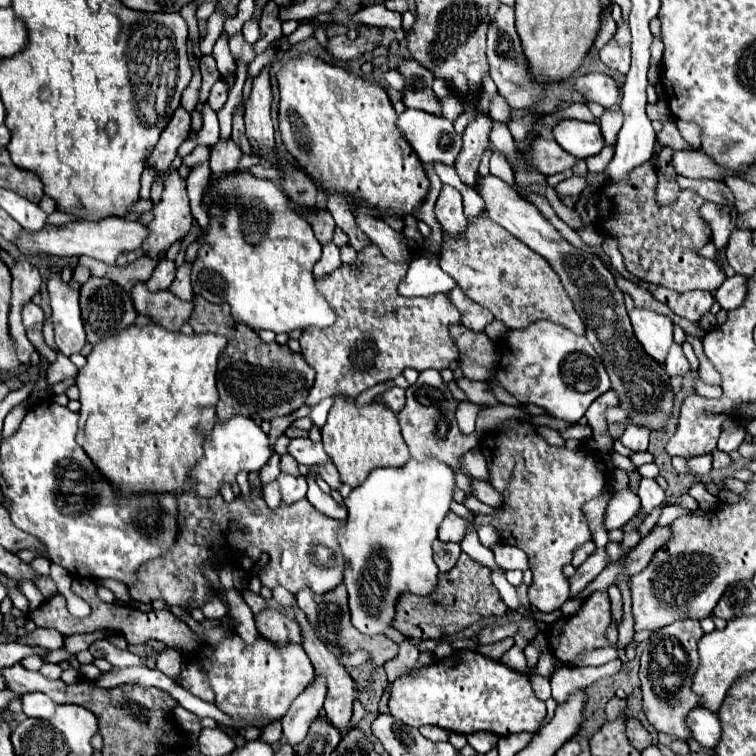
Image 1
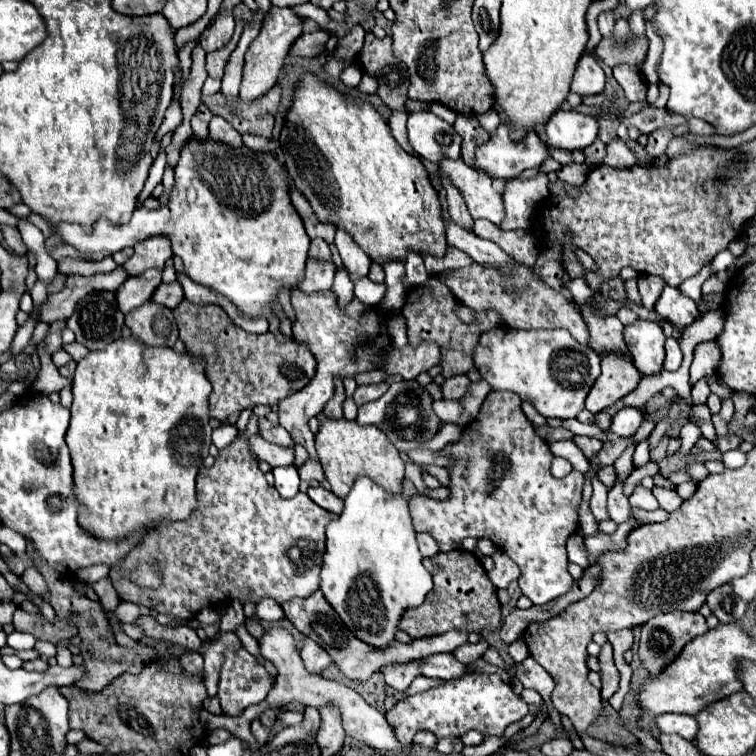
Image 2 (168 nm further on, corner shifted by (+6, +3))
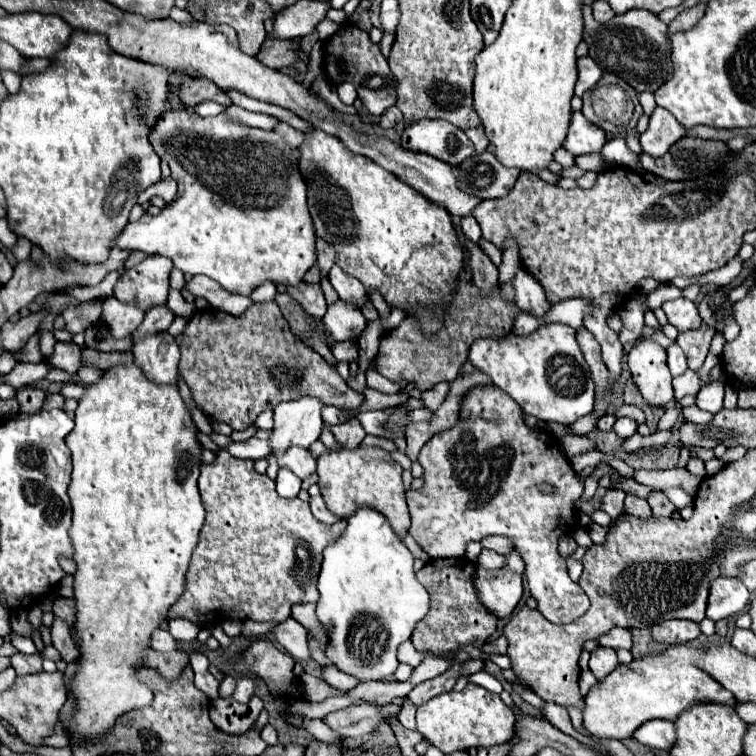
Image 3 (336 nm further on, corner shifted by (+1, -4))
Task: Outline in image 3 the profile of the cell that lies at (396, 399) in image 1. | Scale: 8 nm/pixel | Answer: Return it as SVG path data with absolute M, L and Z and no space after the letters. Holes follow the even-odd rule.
M274 301L268 303L252 303L242 315L234 317L226 311L204 309L196 311L184 333L176 337L180 347L180 375L184 383L192 391L194 403L214 421L224 421L232 429L248 429L254 419L268 409L274 409L282 401L292 401L294 391L298 397L316 397L324 405L340 407L340 409L356 409L362 405L364 395L352 391L338 371L326 363L314 349L306 347L296 335L290 333L286 319L282 317L278 305Z

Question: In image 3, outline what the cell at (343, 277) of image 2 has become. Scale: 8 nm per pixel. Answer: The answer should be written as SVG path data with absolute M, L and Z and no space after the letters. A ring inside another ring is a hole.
M338 299L334 305L328 307L324 317L324 327L334 341L350 341L364 331L366 319L354 303Z

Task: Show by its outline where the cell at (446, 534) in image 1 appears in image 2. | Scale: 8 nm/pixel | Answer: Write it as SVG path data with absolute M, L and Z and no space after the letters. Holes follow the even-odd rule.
M491 392L477 420L463 430L463 440L443 448L443 452L459 460L451 468L451 498L413 498L415 530L429 532L441 552L453 550L467 536L489 538L517 562L521 568L519 586L533 604L547 604L569 592L573 578L567 572L565 542L579 528L577 508L581 504L583 474L577 470L565 478L551 474L553 454L525 418L521 398L513 392Z

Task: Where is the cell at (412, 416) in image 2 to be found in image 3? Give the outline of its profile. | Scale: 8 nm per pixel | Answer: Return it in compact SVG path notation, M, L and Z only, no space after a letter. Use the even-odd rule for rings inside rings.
M388 407L382 411L366 411L358 415L358 421L366 429L366 433L388 437L388 439L392 439L392 435L404 435L402 433L404 425L410 423L408 411L400 407Z

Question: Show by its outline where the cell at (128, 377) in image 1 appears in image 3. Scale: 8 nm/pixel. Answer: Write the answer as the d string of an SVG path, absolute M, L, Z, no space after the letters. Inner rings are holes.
M118 365L106 371L106 375L90 385L80 399L80 405L76 409L76 427L66 437L66 445L72 451L72 483L68 489L70 501L72 501L72 527L70 527L70 541L74 547L74 561L76 561L76 573L74 573L74 635L78 639L78 671L74 673L74 679L70 681L70 693L74 695L74 713L70 715L70 727L68 735L72 741L94 741L102 735L108 735L114 727L116 719L132 709L140 709L150 705L154 699L154 693L150 687L146 687L138 677L138 667L146 657L146 649L150 649L150 635L154 629L160 627L162 621L168 619L168 609L174 605L180 595L186 589L186 571L190 563L190 555L198 543L198 533L204 523L204 507L198 493L198 475L200 475L200 443L196 439L196 425L186 409L186 403L180 397L180 391L176 385L148 385L146 377L142 377L142 371L136 365Z

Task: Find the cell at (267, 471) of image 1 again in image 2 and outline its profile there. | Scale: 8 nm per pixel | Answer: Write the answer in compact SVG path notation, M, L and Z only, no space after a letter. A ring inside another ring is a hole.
M237 438L229 444L229 448L219 452L213 468L199 470L197 508L191 516L183 522L161 522L161 526L147 534L145 542L141 542L137 550L129 552L125 560L111 568L109 578L119 600L143 604L147 608L155 606L157 612L173 614L179 620L195 618L195 614L204 607L228 608L230 605L223 604L235 599L259 602L269 596L283 604L293 598L307 598L319 588L319 572L325 556L325 526L329 520L333 520L333 514L321 510L305 492L299 492L291 500L283 500L279 492L267 484L265 474L259 470L259 462L247 452L245 440ZM147 562L157 566L161 572L159 588L141 588L129 580L129 574Z

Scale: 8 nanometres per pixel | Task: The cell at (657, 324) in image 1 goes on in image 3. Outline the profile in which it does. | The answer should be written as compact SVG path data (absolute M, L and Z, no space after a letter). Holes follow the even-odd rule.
M640 341L628 353L632 379L650 407L664 407L674 399L672 375L666 365L666 351L654 341Z

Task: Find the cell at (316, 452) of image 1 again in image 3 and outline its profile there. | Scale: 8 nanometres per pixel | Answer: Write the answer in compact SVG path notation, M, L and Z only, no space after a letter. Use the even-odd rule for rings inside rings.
M250 437L250 439L246 439L246 441L230 443L230 445L226 447L226 451L228 451L232 457L238 457L238 459L260 459L260 457L266 457L266 455L270 453L270 447L268 447L268 441Z

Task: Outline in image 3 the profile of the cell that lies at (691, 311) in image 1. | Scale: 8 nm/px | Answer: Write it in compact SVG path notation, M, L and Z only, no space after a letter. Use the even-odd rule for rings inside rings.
M680 297L680 299L668 301L662 305L662 309L668 317L668 323L674 325L680 333L690 331L690 329L698 329L702 325L700 315L698 315L698 307L688 299Z

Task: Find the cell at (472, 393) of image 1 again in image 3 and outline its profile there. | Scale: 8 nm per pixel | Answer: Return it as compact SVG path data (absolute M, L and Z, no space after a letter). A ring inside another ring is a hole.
M438 383L438 385L434 385L432 389L424 391L424 393L420 395L424 409L430 409L430 411L438 409L438 407L442 405L442 401L444 401L444 397L446 397L448 389L450 389L450 385L448 385L448 383Z

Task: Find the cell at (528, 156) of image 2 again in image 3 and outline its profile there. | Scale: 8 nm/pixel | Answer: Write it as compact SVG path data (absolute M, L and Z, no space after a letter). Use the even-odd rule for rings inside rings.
M486 151L468 157L458 165L458 189L478 199L498 199L506 197L514 187L520 171L508 169L498 163L498 159Z

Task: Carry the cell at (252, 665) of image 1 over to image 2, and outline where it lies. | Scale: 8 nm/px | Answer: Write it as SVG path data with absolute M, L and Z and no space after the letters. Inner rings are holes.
M245 648L225 650L225 662L221 666L217 698L227 716L239 716L247 706L263 702L271 688L273 688L273 674L267 672L265 666L253 654L249 654Z

